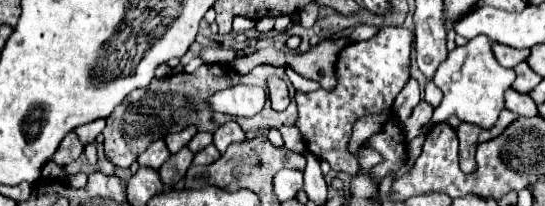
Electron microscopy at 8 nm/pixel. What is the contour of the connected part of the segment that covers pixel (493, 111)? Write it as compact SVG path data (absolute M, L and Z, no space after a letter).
M477 36L465 46L449 52L447 60L437 68L433 82L443 90L443 100L435 108L431 122L445 122L449 116L457 116L461 122L477 124L481 128L491 128L499 112L505 108L505 90L515 82L515 70L505 68L497 62L491 50L491 40L487 36Z

